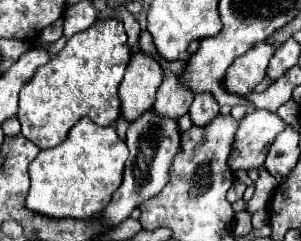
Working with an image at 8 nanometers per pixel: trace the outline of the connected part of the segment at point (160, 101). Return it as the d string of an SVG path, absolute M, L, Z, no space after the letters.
M165 73L163 83L157 91L157 101L153 103L155 115L163 119L179 119L189 111L193 103L193 93L179 83L179 77L173 73Z

